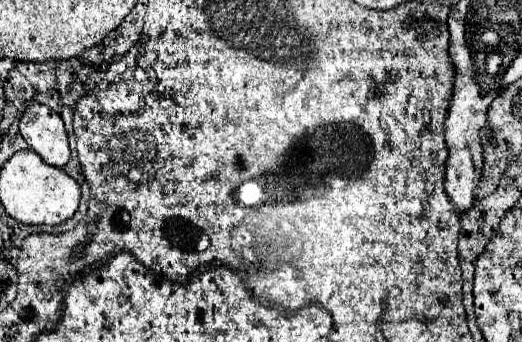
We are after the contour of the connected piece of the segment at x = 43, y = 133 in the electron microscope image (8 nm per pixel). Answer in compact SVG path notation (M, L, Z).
M31 105L21 121L19 131L27 145L49 165L65 167L69 161L69 141L63 127L63 119L51 113L45 105Z

